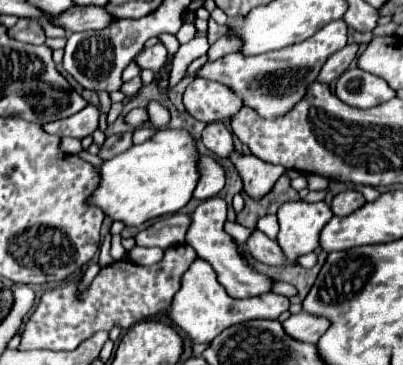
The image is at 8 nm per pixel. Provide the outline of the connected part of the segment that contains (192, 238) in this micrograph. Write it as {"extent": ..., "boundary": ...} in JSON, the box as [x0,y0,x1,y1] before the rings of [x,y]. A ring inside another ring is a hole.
{"extent":[186,199,272,297],"boundary":[[[224,199],[202,201],[196,207],[196,211],[190,215],[190,219],[192,219],[192,223],[186,233],[186,243],[190,247],[194,247],[198,257],[206,259],[214,267],[214,271],[218,273],[218,281],[226,287],[230,297],[252,297],[252,295],[260,295],[260,293],[270,291],[272,279],[246,267],[246,263],[242,261],[242,257],[236,251],[234,239],[224,233],[224,221],[226,221],[226,201]]]}

